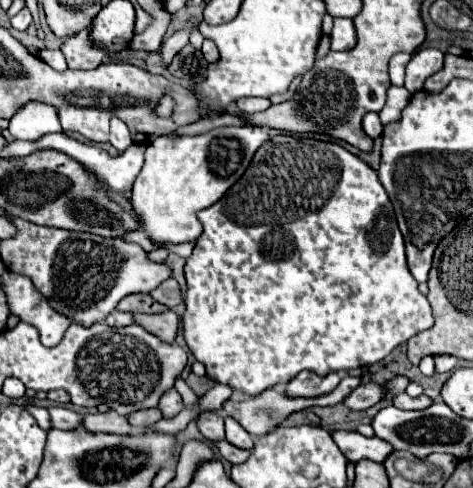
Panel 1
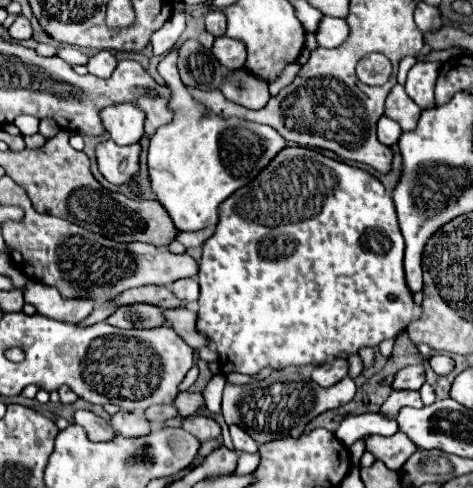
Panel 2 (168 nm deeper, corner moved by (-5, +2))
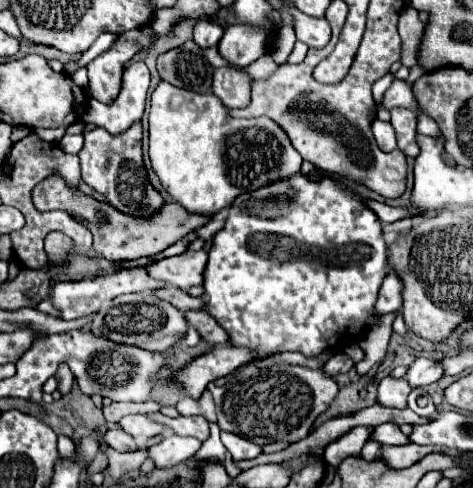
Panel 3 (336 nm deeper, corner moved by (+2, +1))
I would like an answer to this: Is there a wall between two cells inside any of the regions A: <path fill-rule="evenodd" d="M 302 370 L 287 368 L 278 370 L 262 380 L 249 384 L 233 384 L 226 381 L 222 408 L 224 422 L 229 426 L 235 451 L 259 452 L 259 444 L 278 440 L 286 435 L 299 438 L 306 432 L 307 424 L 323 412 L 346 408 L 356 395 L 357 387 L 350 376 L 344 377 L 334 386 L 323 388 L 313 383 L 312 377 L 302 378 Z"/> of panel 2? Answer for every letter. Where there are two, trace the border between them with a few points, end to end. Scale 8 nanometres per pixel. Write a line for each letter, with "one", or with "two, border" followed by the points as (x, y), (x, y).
A: two, border (229, 426), (234, 423), (238, 424), (258, 445)

